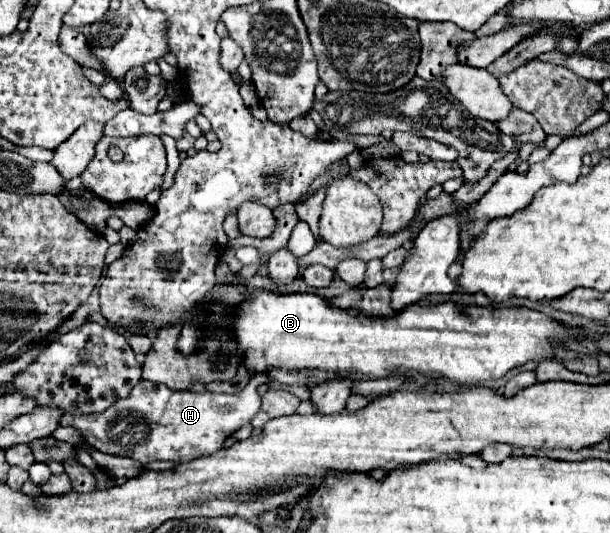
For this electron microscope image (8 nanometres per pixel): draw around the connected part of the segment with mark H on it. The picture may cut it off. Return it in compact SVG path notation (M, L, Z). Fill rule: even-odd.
M259 374L249 380L241 394L197 394L191 390L175 392L165 384L153 384L143 380L133 386L127 398L121 398L105 412L83 416L65 414L59 426L75 428L87 444L107 454L129 456L143 464L151 460L169 460L175 464L183 464L201 456L215 454L233 432L249 424L261 406L257 386L267 382L269 380L265 378L265 374Z

